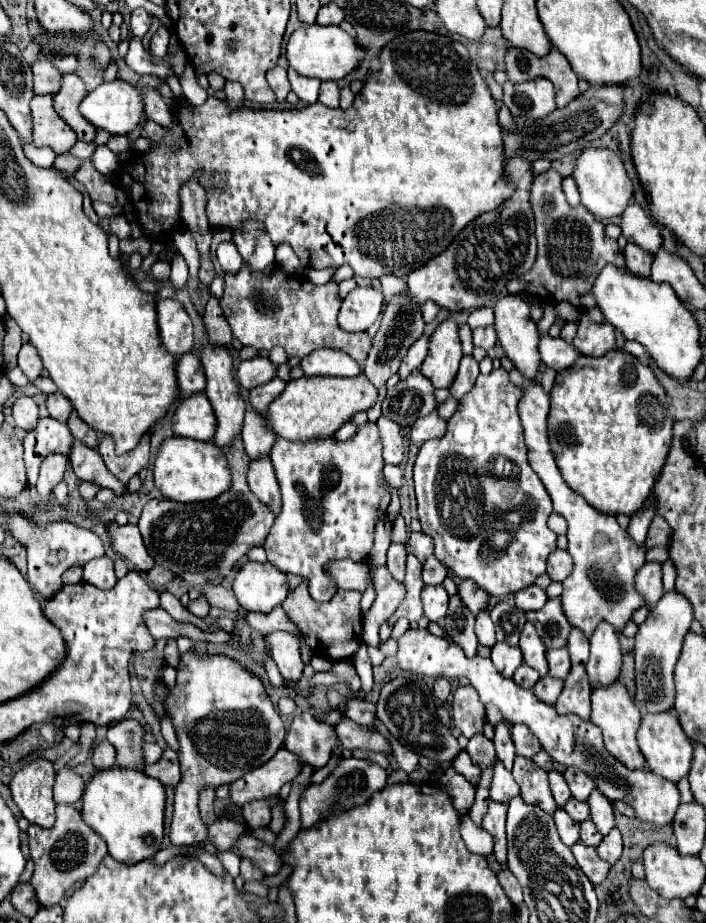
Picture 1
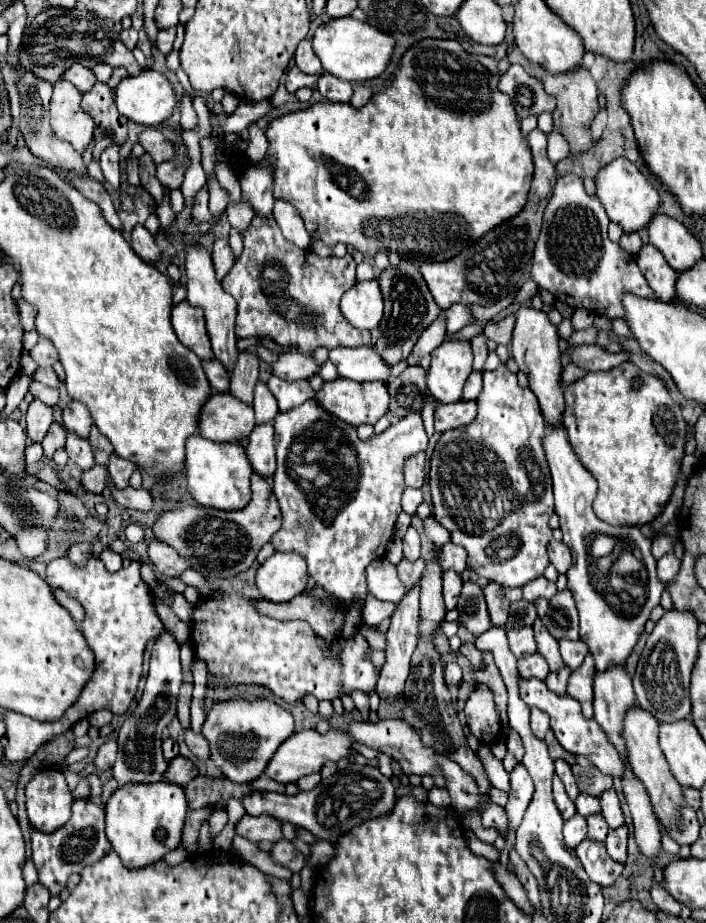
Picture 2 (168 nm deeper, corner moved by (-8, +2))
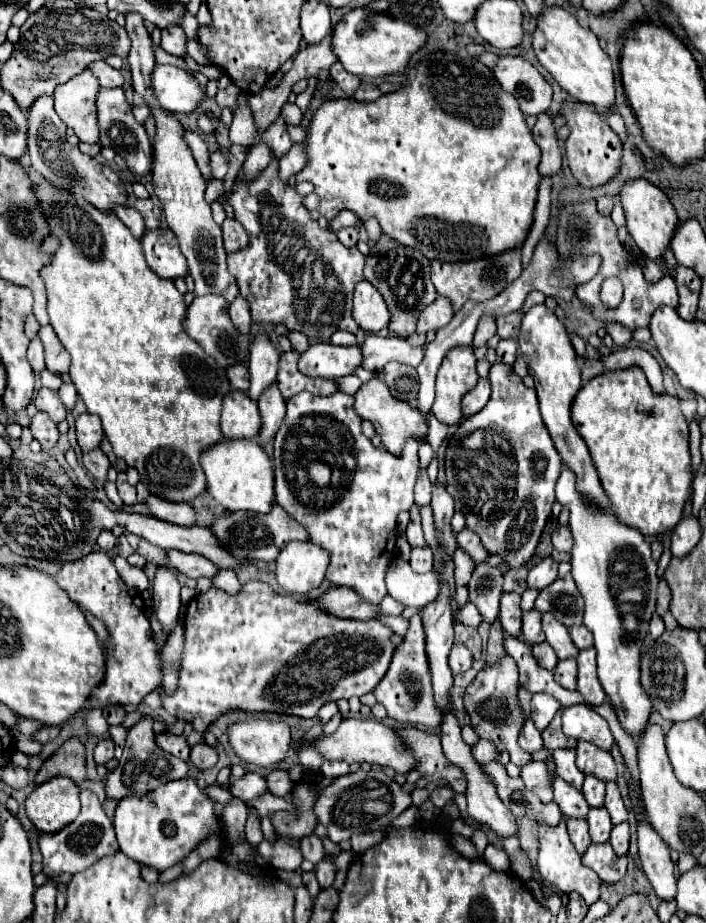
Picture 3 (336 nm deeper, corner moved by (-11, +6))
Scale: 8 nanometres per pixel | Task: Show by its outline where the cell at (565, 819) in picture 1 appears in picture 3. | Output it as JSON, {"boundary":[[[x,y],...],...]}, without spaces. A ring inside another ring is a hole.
{"boundary":[[[569,818],[569,820],[567,820],[567,832],[569,832],[569,838],[571,838],[575,850],[577,850],[579,854],[583,854],[583,852],[587,850],[587,846],[591,844],[589,830],[587,830],[587,820]]]}

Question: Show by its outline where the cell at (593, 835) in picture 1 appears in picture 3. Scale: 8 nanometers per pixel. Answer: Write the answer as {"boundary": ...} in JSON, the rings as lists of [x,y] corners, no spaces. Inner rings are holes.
{"boundary":[[[591,808],[589,814],[587,814],[587,822],[589,822],[589,834],[591,834],[591,840],[601,844],[601,842],[607,842],[609,840],[609,832],[613,828],[611,820],[609,820],[609,812],[607,808]]]}

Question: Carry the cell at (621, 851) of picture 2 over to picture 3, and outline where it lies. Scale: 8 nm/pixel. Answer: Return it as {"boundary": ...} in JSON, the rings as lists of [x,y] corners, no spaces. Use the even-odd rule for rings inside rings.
{"boundary":[[[623,822],[623,824],[613,826],[609,842],[611,842],[613,850],[615,850],[619,856],[627,854],[627,848],[629,848],[629,822]]]}

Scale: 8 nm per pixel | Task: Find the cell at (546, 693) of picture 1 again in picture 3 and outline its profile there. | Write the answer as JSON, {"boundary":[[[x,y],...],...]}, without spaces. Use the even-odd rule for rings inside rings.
{"boundary":[[[575,658],[571,660],[559,660],[559,664],[553,670],[555,680],[567,688],[567,690],[575,690],[577,688],[577,662]]]}

